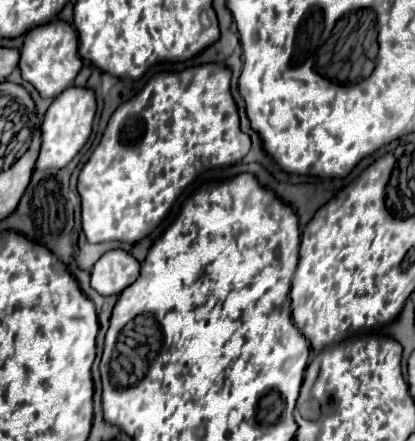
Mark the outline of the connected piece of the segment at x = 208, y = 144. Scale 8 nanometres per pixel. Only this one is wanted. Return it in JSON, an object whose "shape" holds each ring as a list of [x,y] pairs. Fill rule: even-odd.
{"shape":[[[200,64],[180,72],[162,72],[146,86],[122,102],[110,116],[100,144],[92,152],[78,176],[78,194],[82,198],[82,230],[88,242],[138,242],[146,238],[168,214],[178,194],[194,178],[216,166],[240,162],[250,150],[250,136],[240,130],[238,110],[230,94],[232,70],[222,64]]]}

